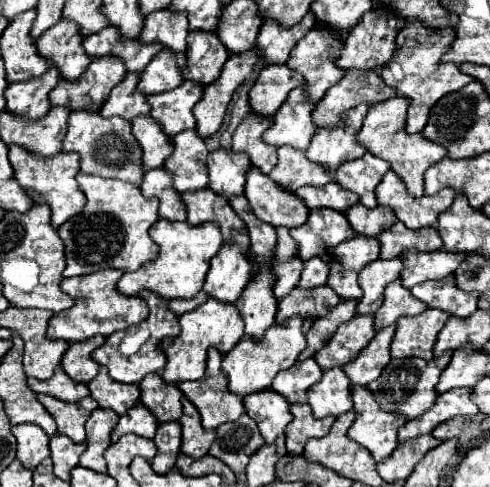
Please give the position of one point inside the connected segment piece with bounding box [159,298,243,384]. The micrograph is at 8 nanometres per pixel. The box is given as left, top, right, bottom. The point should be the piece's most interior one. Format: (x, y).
(213, 325)

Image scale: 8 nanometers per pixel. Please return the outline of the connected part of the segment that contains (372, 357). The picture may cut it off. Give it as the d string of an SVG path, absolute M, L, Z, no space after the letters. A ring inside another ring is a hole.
M389 326L387 330L381 330L375 334L375 338L369 342L369 346L355 358L351 360L343 370L347 374L347 378L351 380L351 384L369 384L373 382L381 370L389 364L391 356L389 356L389 344L393 340L393 332L395 326Z

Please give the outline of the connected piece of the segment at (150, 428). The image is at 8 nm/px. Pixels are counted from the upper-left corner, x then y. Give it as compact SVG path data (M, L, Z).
M137 404L125 416L119 418L117 426L113 428L115 434L111 434L111 440L117 442L125 434L137 434L137 436L143 436L143 438L153 438L157 426L159 424L153 418L153 414L149 414L149 410L145 406Z

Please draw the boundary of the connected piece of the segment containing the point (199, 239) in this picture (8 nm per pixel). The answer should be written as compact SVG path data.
M157 220L151 230L151 240L159 246L159 254L153 262L145 264L143 270L123 274L121 280L117 282L117 290L125 296L139 296L143 290L155 292L163 296L163 300L189 300L193 298L205 280L205 274L209 270L209 260L219 252L223 238L219 226L213 222L201 224L201 226L189 226L187 222L167 222L167 220Z

